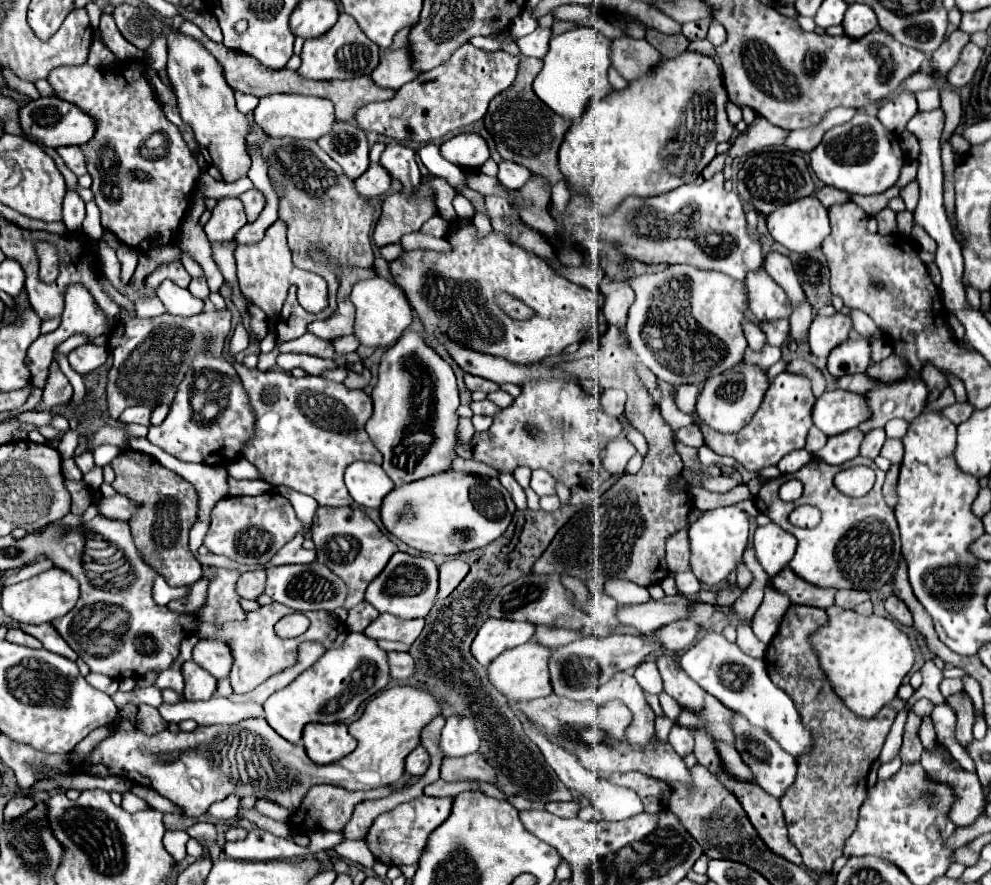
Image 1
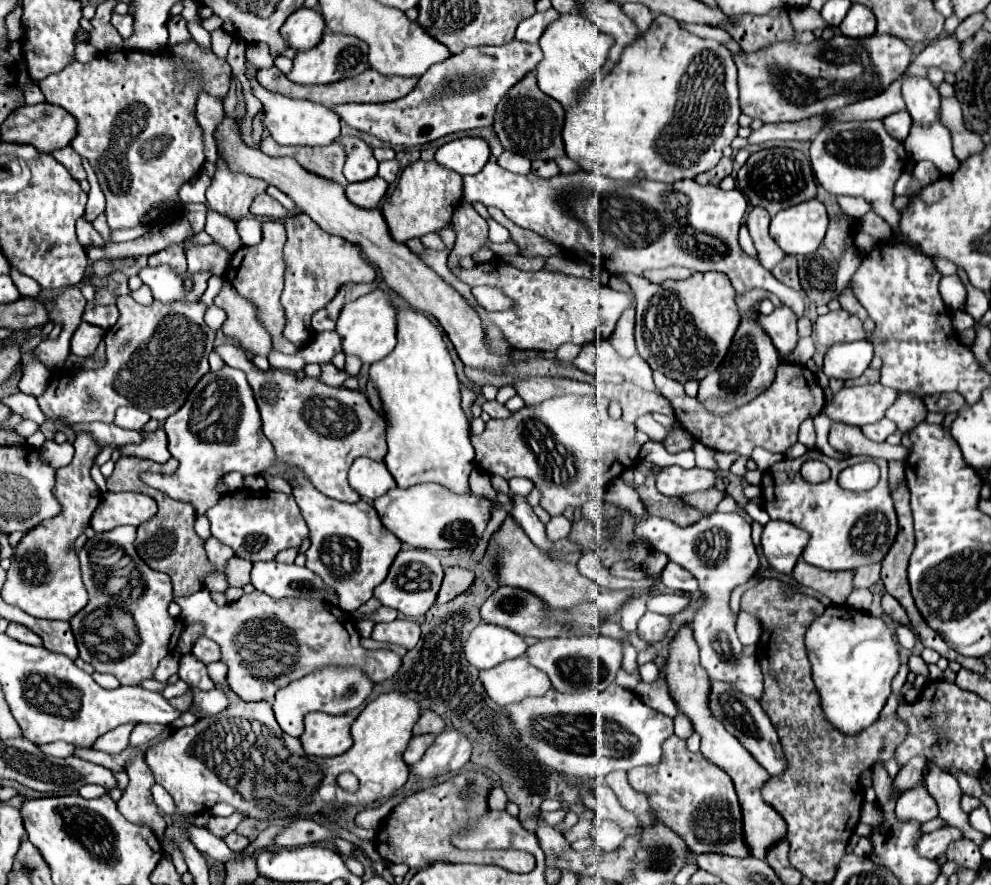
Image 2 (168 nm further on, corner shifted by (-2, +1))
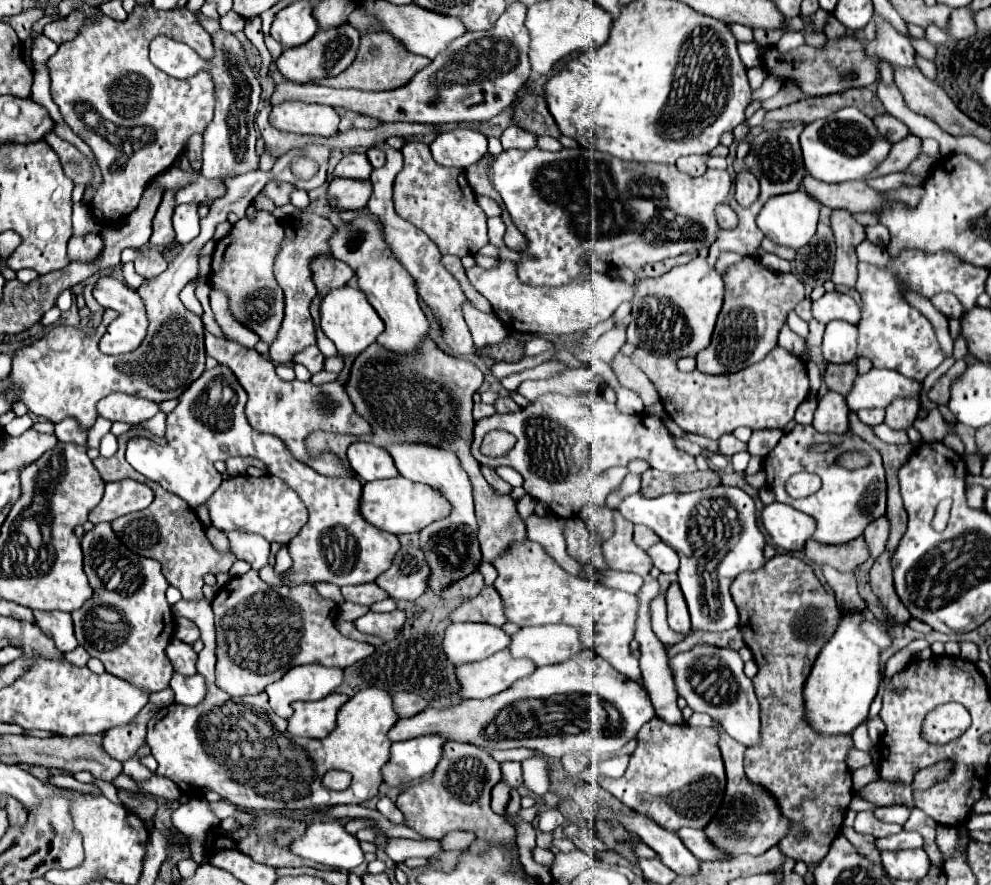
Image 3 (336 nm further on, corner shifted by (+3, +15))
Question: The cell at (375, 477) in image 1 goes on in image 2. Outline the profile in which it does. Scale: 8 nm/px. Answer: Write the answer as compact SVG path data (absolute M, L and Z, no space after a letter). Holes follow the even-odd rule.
M358 457L352 463L348 479L350 479L350 485L364 499L376 499L396 487L396 481L392 479L392 475L384 467L384 463L372 461L368 457Z

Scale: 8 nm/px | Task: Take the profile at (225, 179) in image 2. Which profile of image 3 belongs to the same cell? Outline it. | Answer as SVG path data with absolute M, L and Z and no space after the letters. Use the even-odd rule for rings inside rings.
M219 31L217 35L213 35L213 43L217 49L215 59L211 63L203 61L203 69L209 69L209 73L213 75L213 81L217 87L217 93L215 93L217 103L215 103L215 117L207 125L207 131L203 133L205 145L203 145L201 175L207 179L225 181L227 177L235 177L235 175L243 175L259 169L259 155L255 151L257 131L255 131L253 119L259 105L261 85L259 85L257 73L247 63L241 41L235 35L227 31Z

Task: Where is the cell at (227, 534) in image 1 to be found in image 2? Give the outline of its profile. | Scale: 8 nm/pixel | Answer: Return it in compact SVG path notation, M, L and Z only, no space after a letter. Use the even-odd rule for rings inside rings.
M240 489L222 495L218 505L208 509L206 517L212 523L212 535L224 545L232 547L234 553L248 561L270 561L282 549L300 547L308 537L306 521L294 501L294 495L274 493L274 491L248 491Z

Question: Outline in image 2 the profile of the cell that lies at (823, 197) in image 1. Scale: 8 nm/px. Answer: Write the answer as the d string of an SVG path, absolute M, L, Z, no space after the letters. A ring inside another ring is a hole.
M838 197L838 203L840 203L840 209L842 209L842 213L846 213L846 215L850 215L850 217L856 217L856 219L860 219L864 213L868 213L872 207L864 201L864 199L860 199L860 197Z

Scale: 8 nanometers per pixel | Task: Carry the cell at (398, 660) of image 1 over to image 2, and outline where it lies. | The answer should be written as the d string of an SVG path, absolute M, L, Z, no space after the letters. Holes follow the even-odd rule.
M200 589L196 595L174 597L174 601L182 607L184 623L202 621L206 625L204 635L220 645L222 663L228 665L226 681L228 681L230 689L242 701L272 701L278 689L286 687L288 683L300 679L308 673L328 667L328 665L360 667L360 671L364 671L364 675L368 675L368 679L378 683L378 681L392 677L400 669L400 663L402 663L402 659L392 651L364 649L360 645L360 635L354 627L354 617L350 613L344 613L340 607L320 601L320 599L272 599L270 595L252 591L250 595L242 595L234 603L226 603L224 607L218 607L210 599L208 589Z

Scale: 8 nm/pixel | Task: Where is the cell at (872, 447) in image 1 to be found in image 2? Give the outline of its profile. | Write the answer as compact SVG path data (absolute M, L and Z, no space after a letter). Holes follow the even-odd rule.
M882 419L878 423L872 423L872 425L864 425L862 427L862 433L872 439L872 441L886 441L886 437L890 433L896 431L896 425L890 421L890 419Z

